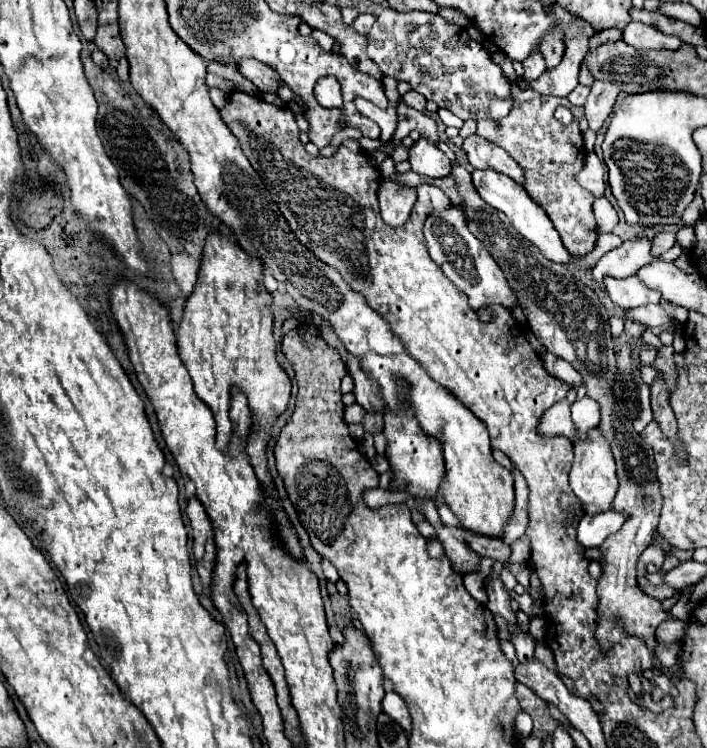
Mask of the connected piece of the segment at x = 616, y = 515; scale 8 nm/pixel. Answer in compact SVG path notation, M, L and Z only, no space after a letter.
M613 509L597 515L583 515L577 527L577 543L583 547L599 547L607 535L619 531L625 521L627 515Z

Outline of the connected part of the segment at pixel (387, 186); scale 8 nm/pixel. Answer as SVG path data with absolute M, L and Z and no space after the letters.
M387 157L381 163L381 187L377 191L379 195L379 207L381 207L381 219L389 227L401 227L411 215L411 209L415 205L415 189L413 187L403 187L389 177L395 173L395 163L391 157Z

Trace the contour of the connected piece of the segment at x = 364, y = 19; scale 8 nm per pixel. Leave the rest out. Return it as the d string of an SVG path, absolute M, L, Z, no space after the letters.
M363 13L363 15L359 15L359 17L357 17L355 21L353 21L353 29L355 29L357 33L365 35L365 33L369 33L369 29L371 29L373 21L375 21L375 15L369 15L369 13Z

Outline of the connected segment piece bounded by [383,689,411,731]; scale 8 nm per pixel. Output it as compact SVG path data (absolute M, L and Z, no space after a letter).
M393 689L385 693L385 699L383 699L383 711L385 711L393 721L397 721L405 731L411 731L409 709L407 709L405 701L401 699L401 695L395 693Z

